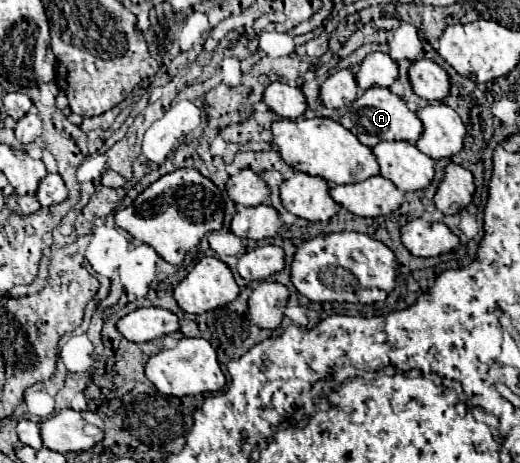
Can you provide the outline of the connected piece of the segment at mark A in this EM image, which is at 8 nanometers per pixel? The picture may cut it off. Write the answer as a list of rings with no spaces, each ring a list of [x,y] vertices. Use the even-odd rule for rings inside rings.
[[[372,87],[366,89],[360,99],[356,99],[350,107],[344,109],[342,117],[340,117],[340,125],[346,127],[348,131],[352,131],[358,141],[366,147],[374,147],[380,141],[408,141],[408,143],[416,143],[416,139],[422,133],[422,123],[416,117],[416,113],[412,113],[404,101],[390,93],[384,87]]]

